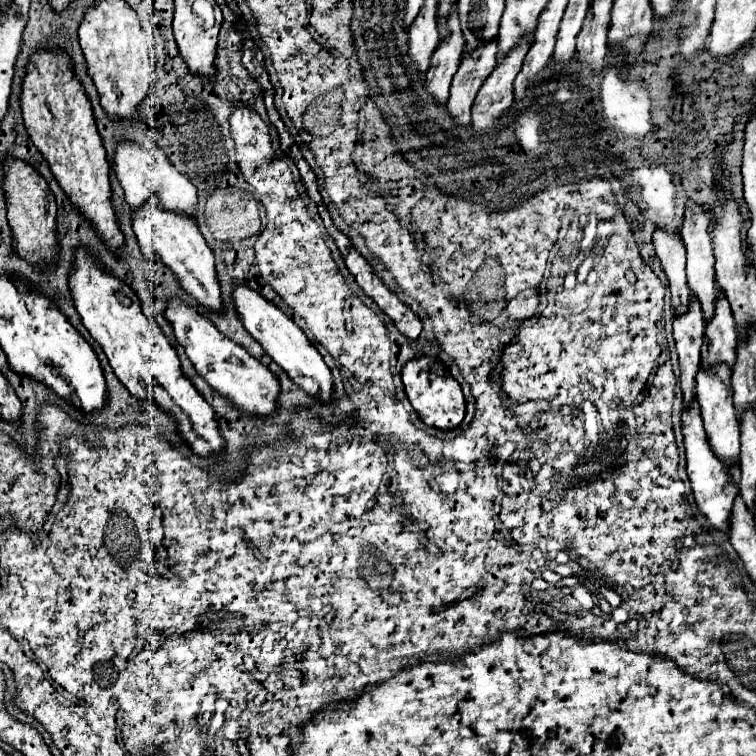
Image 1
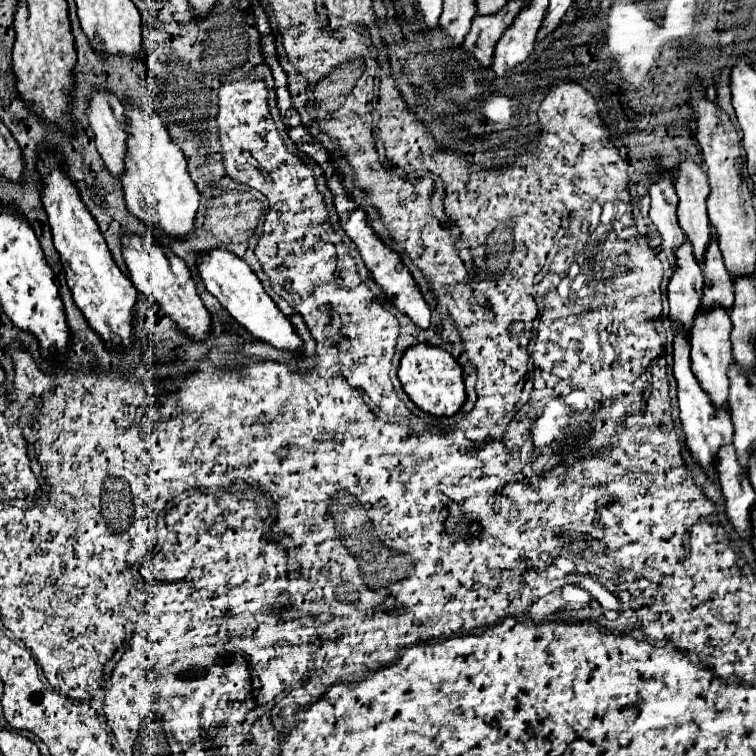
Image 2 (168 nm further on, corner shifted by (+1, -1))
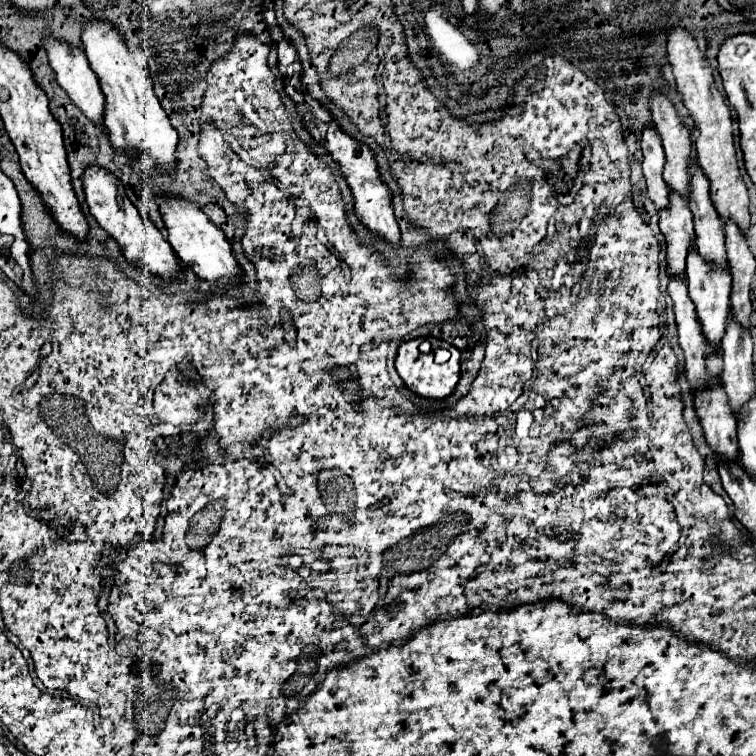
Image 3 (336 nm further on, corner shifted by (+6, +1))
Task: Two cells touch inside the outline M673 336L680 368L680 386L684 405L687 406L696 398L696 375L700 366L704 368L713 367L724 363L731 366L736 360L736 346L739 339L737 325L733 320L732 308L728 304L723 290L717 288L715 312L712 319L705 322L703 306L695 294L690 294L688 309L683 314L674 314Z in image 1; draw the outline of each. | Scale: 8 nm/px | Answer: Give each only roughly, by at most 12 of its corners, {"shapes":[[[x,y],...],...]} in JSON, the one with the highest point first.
{"shapes":[[[717,288],[705,322],[701,366],[736,360],[739,334],[732,308]],[[695,294],[674,314],[684,405],[696,398],[705,316]]]}

